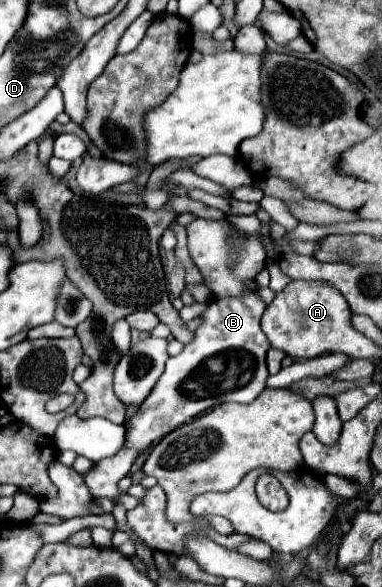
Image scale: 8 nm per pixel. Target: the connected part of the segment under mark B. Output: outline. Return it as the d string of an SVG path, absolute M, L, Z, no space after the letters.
M246 293L242 297L228 299L214 297L208 309L204 311L204 325L196 331L196 339L184 345L184 351L180 355L170 357L166 361L164 375L158 379L146 401L142 401L142 404L136 407L132 421L126 423L126 445L114 457L96 461L94 467L82 475L86 487L94 497L108 497L114 502L112 514L119 529L132 537L132 540L117 548L126 556L136 555L138 545L144 542L127 526L127 510L118 502L120 493L116 483L130 473L142 449L150 447L154 441L158 441L172 429L184 425L186 421L214 405L226 401L250 403L264 391L264 383L268 377L266 351L270 349L270 343L266 341L266 335L260 329L260 317L264 309L266 305L256 293Z

